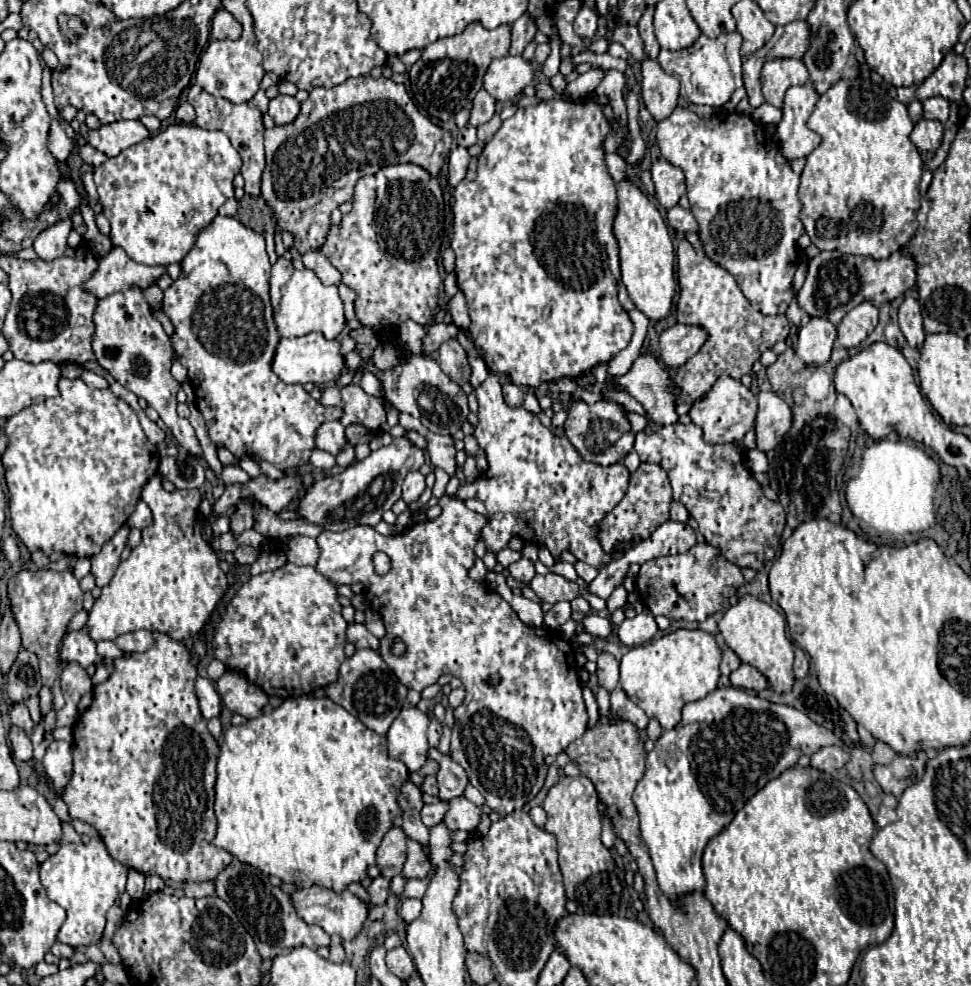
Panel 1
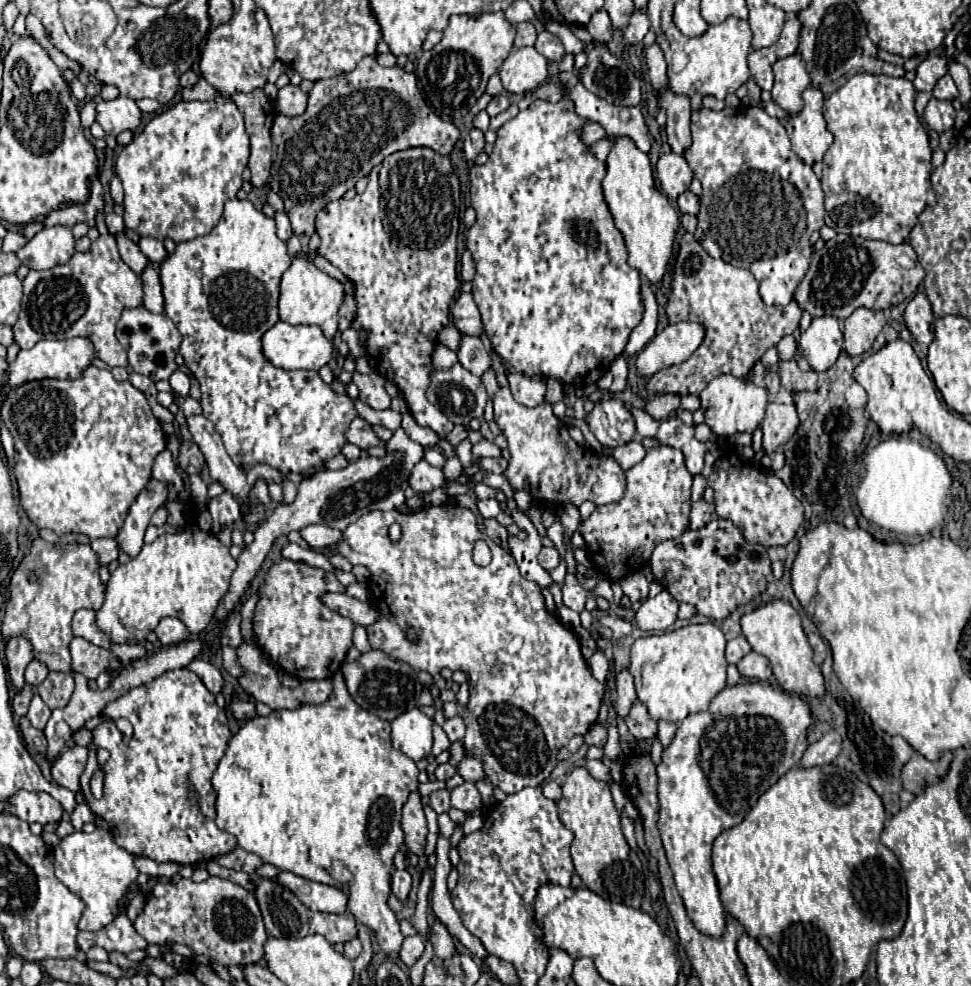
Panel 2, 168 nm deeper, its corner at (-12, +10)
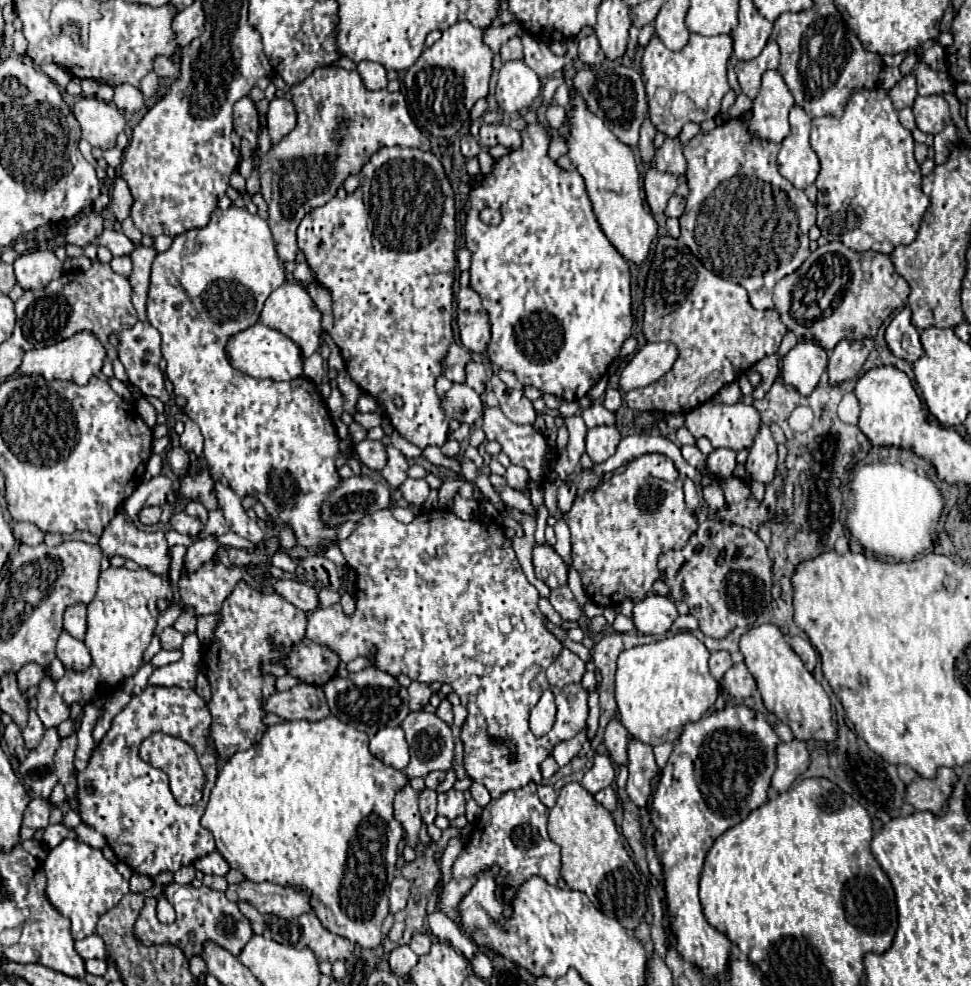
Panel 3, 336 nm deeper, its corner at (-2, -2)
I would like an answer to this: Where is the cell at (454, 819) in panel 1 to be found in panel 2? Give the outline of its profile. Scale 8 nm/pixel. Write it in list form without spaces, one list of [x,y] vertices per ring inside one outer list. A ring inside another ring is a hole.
[[[464,782],[464,784],[456,786],[450,792],[450,796],[452,796],[452,806],[462,810],[462,812],[474,812],[474,810],[478,810],[482,806],[480,792],[472,782]]]

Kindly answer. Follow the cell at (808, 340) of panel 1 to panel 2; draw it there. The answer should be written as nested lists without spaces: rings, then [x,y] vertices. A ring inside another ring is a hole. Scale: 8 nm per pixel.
[[[834,316],[814,318],[810,328],[800,334],[798,346],[806,362],[814,372],[826,372],[842,350],[842,330],[840,322]]]

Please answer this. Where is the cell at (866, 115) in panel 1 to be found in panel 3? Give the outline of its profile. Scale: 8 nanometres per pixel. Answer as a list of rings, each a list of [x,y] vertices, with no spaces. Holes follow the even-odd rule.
[[[874,88],[874,90],[854,90],[844,106],[844,114],[840,118],[836,116],[820,116],[820,118],[814,118],[812,120],[812,134],[810,134],[810,146],[814,148],[814,152],[818,154],[820,158],[820,174],[816,178],[816,186],[818,186],[818,200],[816,200],[816,208],[818,208],[818,228],[822,230],[822,236],[826,240],[838,240],[842,242],[844,246],[856,250],[856,252],[866,252],[866,250],[874,250],[874,252],[880,252],[880,254],[892,254],[894,248],[898,246],[906,246],[910,244],[914,238],[916,238],[916,232],[920,228],[920,222],[922,222],[922,216],[930,204],[930,198],[926,194],[922,194],[921,181],[922,174],[920,174],[920,166],[916,164],[914,160],[914,140],[912,140],[912,134],[910,130],[906,130],[900,120],[898,120],[898,110],[894,108],[894,104],[890,102],[888,98],[888,92],[880,90],[880,88]]]

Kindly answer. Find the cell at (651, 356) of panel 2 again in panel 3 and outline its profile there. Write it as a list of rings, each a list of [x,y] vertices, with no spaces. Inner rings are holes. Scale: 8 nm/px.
[[[648,342],[626,362],[620,372],[620,388],[628,392],[660,380],[672,370],[676,358],[678,348],[672,342]]]

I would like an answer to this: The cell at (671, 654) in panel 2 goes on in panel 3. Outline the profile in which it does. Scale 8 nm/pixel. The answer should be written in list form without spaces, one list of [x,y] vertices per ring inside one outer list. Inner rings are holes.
[[[690,632],[624,650],[618,656],[616,704],[630,736],[652,746],[676,742],[684,724],[700,720],[718,696],[718,682],[710,676],[708,658],[708,648]]]

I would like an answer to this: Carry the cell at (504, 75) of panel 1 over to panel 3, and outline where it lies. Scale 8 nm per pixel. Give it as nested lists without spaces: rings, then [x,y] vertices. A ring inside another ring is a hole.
[[[522,60],[506,62],[498,74],[496,102],[504,112],[520,112],[528,108],[540,92],[538,74]]]

